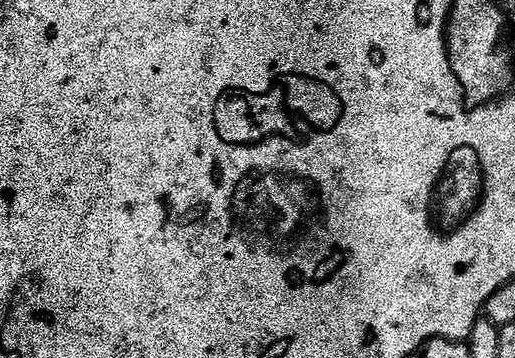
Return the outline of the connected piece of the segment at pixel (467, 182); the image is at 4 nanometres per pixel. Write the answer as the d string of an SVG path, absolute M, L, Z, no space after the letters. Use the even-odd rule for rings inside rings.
M454 146L454 150L446 154L446 162L442 162L442 170L438 170L434 186L430 186L430 202L426 202L426 230L434 230L438 238L454 238L454 234L470 230L470 222L482 214L482 202L486 202L486 162L482 162L482 150L474 150L474 146Z

